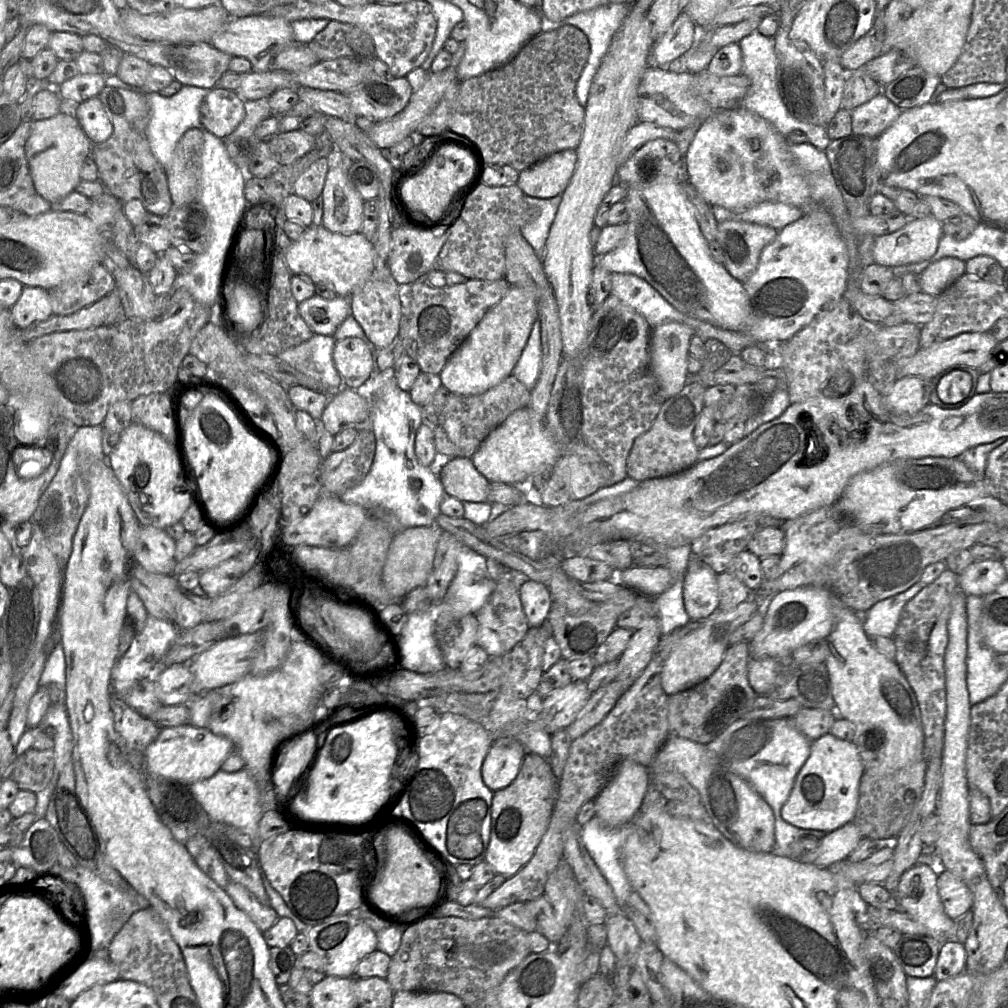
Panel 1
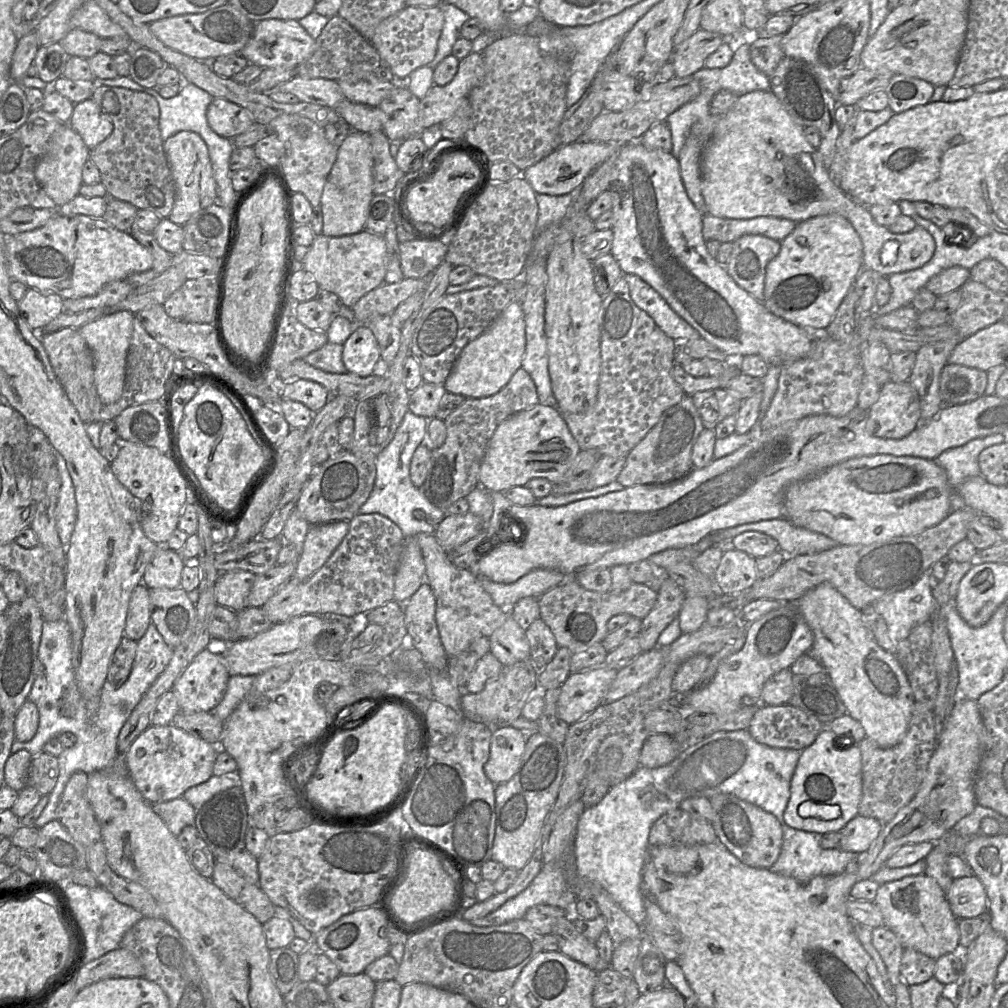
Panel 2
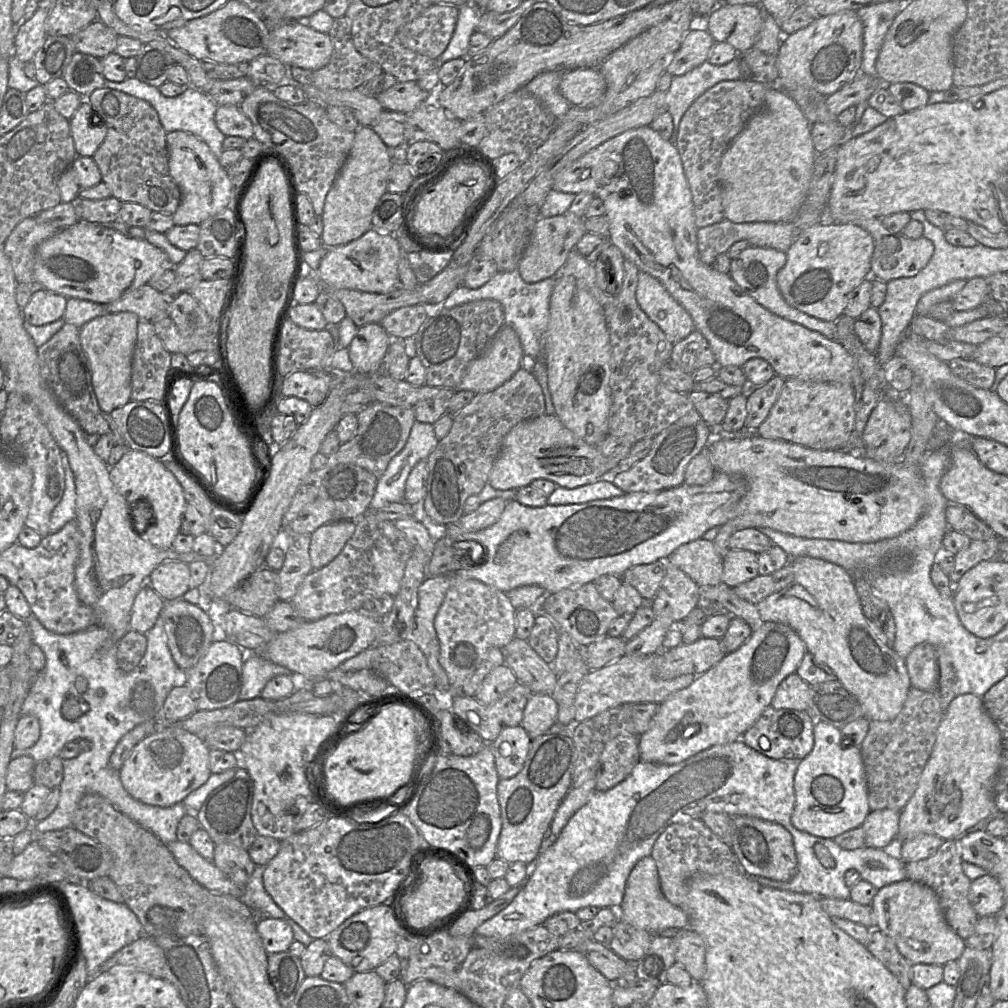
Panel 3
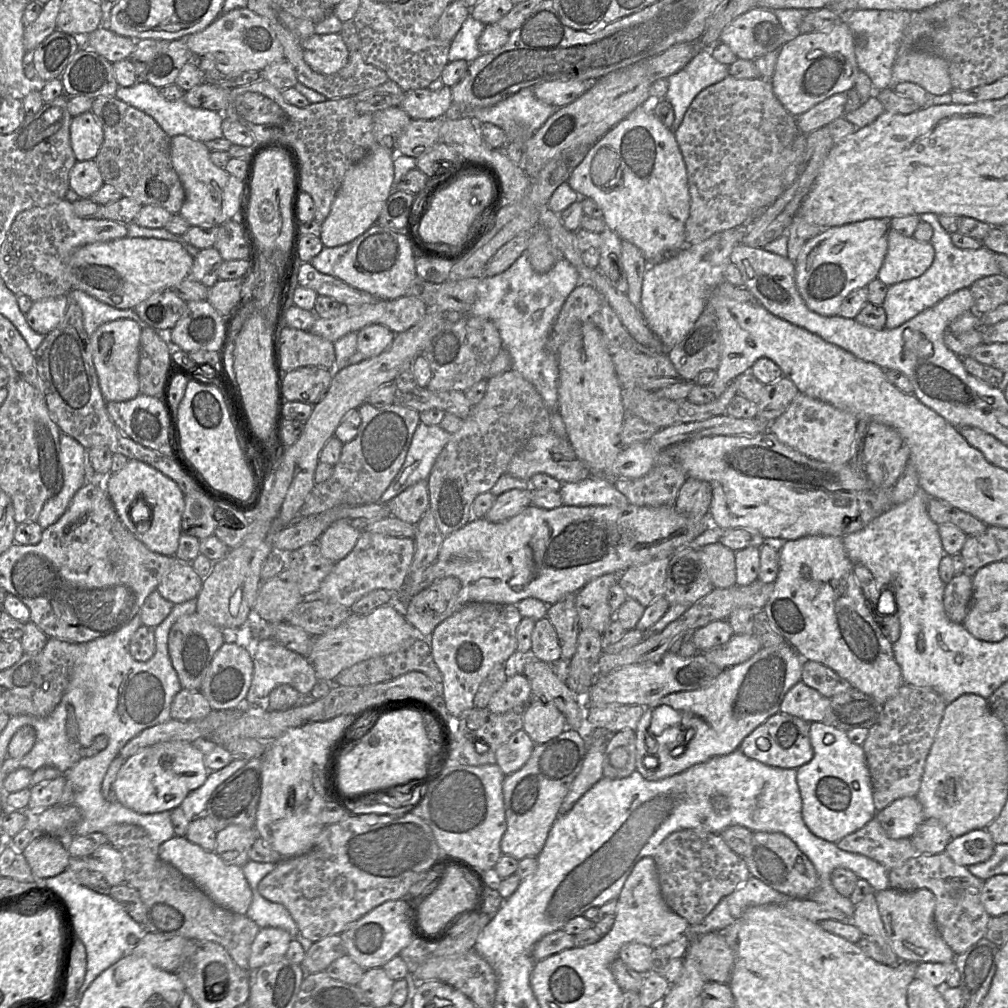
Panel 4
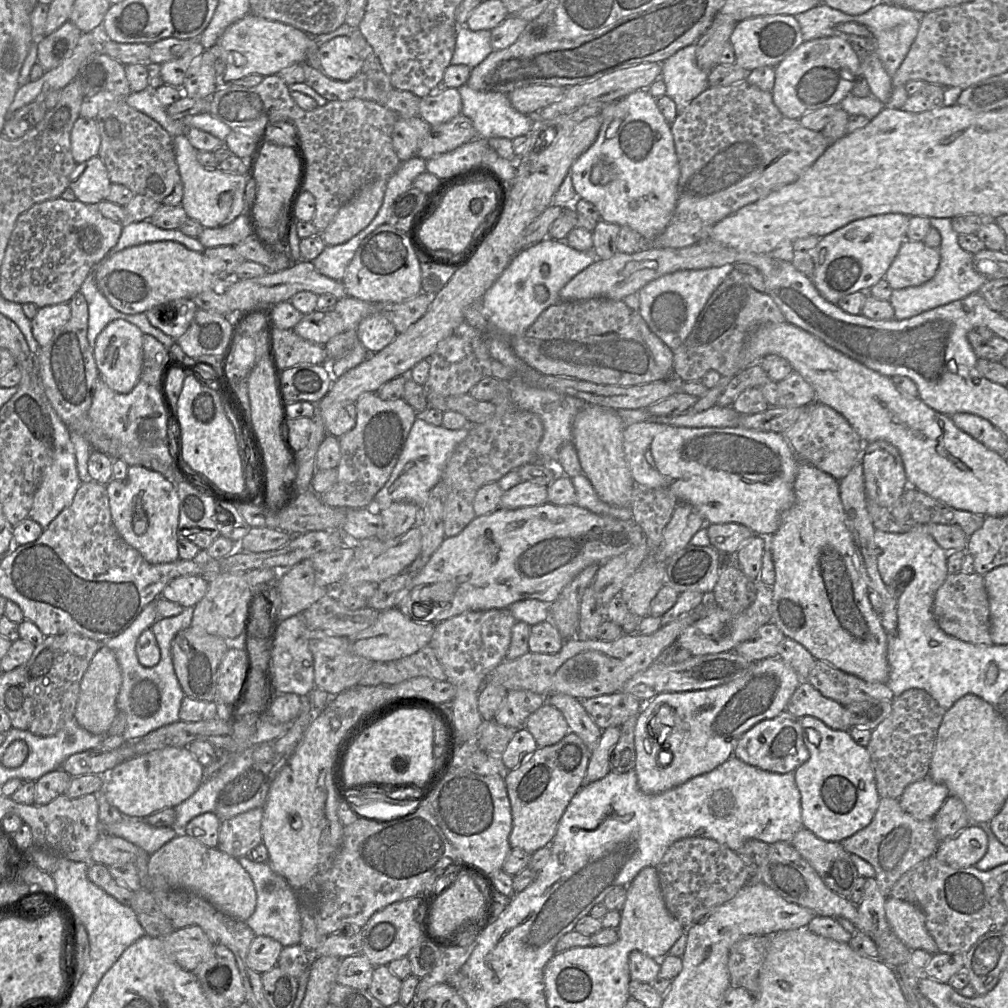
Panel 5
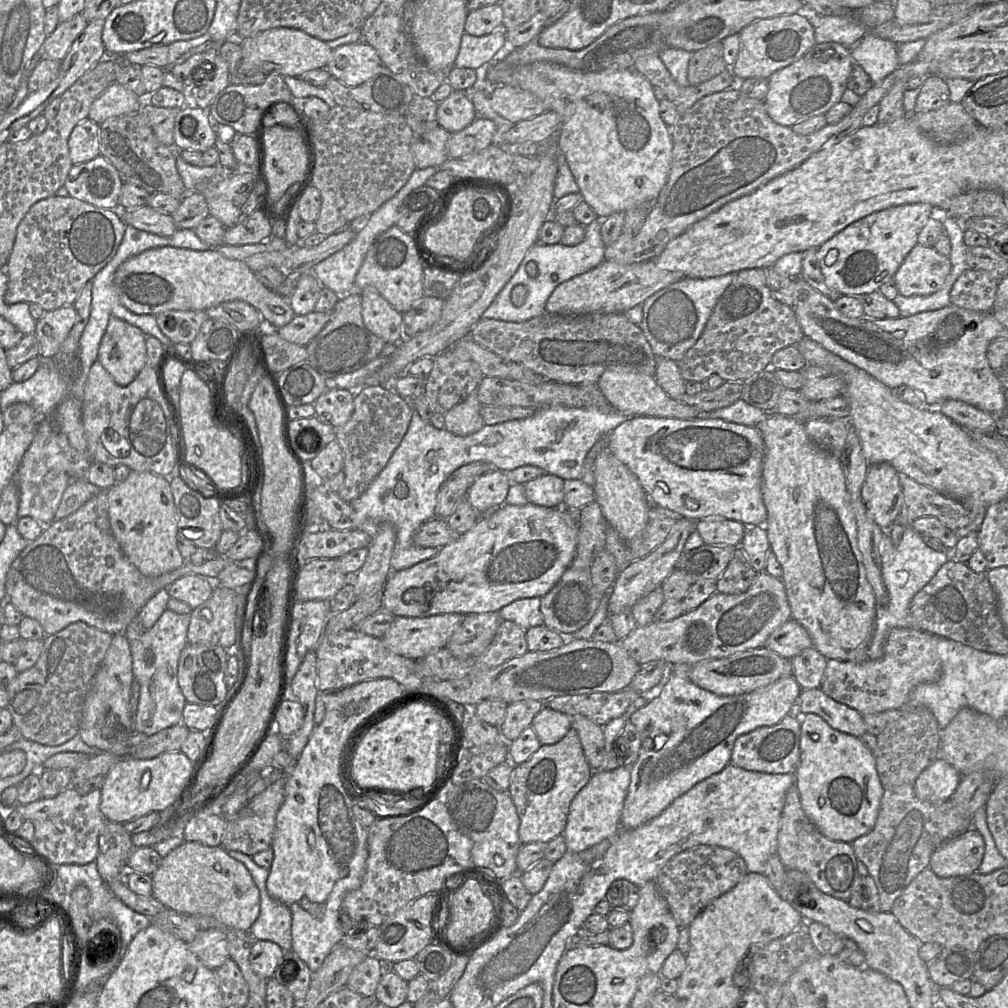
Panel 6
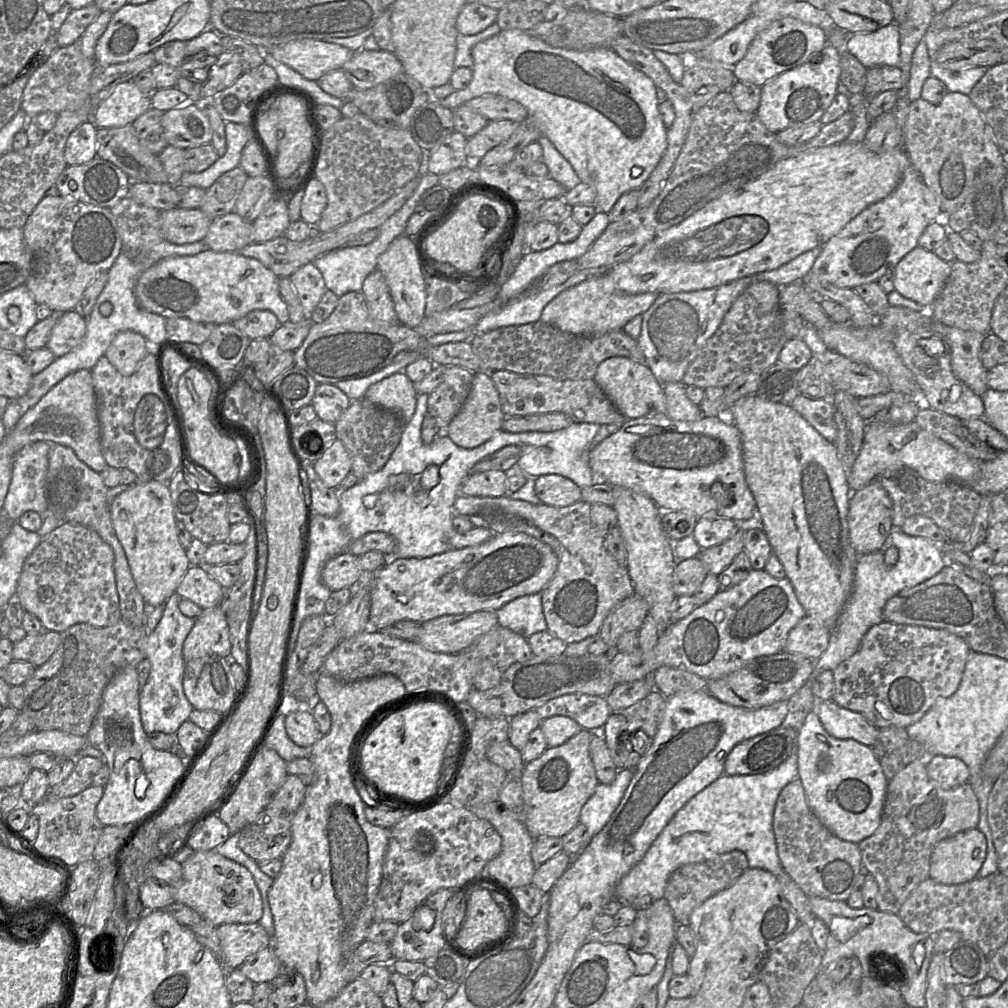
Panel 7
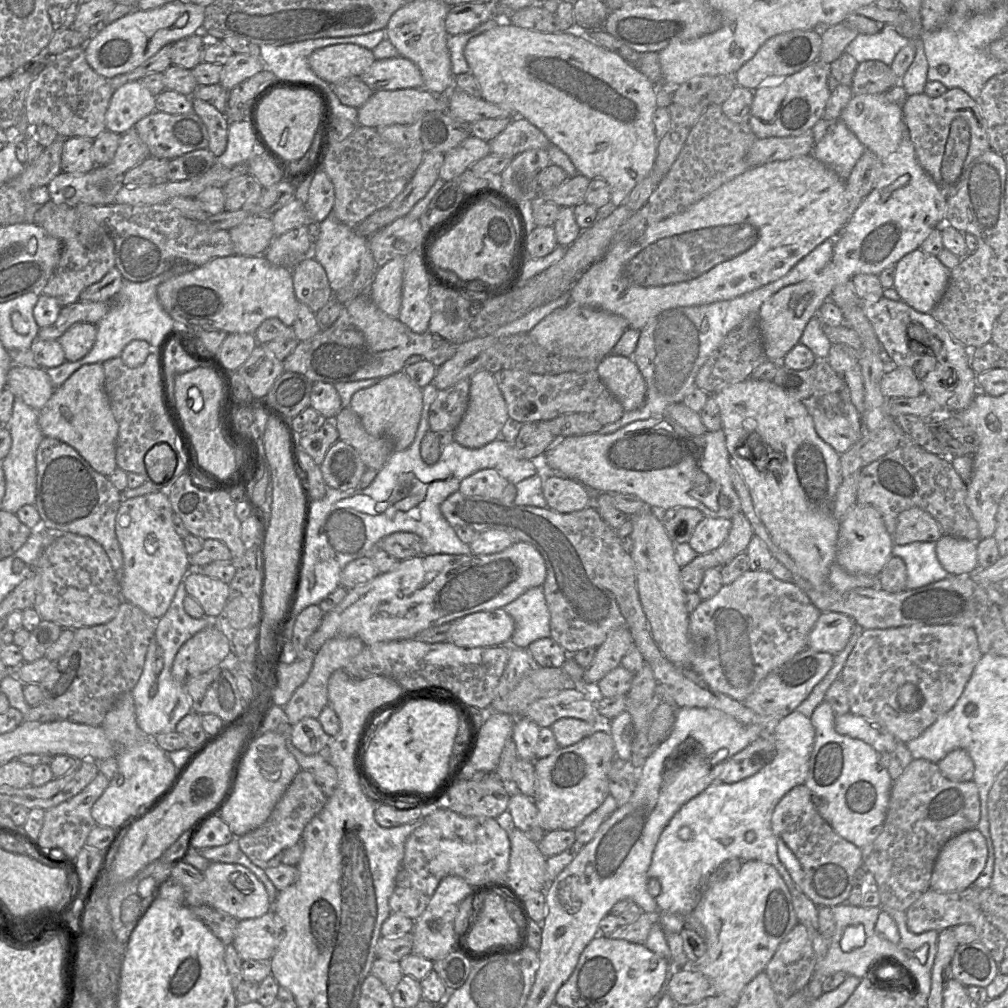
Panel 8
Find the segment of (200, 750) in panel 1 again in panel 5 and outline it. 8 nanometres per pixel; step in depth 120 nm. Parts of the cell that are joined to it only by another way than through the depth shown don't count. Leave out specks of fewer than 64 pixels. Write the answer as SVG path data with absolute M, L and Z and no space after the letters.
M166 747L136 756L117 765L106 775L105 795L123 816L145 819L167 808L175 808L191 797L205 779L204 767L188 747Z

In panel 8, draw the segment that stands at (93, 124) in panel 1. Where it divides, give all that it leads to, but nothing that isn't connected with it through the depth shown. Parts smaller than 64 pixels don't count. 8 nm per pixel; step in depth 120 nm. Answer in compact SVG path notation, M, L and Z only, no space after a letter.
M85 137L66 138L62 147L61 171L67 173L87 173L95 166L92 142Z

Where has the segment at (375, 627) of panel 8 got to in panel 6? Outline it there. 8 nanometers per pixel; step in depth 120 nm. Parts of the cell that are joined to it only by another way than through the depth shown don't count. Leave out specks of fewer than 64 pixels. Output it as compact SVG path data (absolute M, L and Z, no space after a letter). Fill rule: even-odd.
M504 503L500 507L495 508L491 512L483 514L481 517L479 517L475 525L470 530L459 535L454 541L440 548L440 551L436 556L422 561L410 568L391 572L383 587L382 606L380 610L389 612L395 617L427 617L432 615L455 613L466 615L470 613L498 612L500 609L512 603L513 601L522 598L541 598L556 585L565 570L571 565L575 558L579 532L578 514L576 514L576 512L577 511L566 509L566 507L543 507L530 503L517 506ZM413 588L423 588L427 591L427 596L424 603L421 603L421 601L418 599L412 600L408 603L403 600L404 594Z

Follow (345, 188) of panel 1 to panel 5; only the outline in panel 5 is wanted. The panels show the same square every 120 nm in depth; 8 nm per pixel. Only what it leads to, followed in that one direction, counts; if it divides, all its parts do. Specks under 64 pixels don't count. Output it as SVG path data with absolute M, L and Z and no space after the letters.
M387 179L374 180L365 185L338 211L321 237L326 245L347 242L365 229L375 218L383 203Z

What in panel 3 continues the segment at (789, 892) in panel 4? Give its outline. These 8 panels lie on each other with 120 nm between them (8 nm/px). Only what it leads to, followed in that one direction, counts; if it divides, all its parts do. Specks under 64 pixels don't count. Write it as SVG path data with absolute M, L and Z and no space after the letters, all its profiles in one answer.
M749 816L732 817L730 847L736 854L745 874L777 881L789 881L797 873L797 857L790 832L782 825Z

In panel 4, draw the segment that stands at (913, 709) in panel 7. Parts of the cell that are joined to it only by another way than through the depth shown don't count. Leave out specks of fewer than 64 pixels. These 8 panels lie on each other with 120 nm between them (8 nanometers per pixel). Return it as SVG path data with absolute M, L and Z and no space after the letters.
M803 660L801 681L827 698L853 688L832 669L811 660Z

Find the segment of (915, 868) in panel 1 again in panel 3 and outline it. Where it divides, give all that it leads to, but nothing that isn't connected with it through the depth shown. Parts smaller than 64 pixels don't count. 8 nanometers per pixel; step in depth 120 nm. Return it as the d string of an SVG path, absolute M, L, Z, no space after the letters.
M905 879L905 880L902 880L899 882L895 882L895 883L886 885L877 891L877 894L874 896L874 898L872 900L871 908L874 912L874 916L876 919L876 929L883 932L889 938L891 938L894 941L894 943L896 944L899 952L912 965L913 964L937 964L937 965L944 966L949 961L958 960L966 948L965 940L963 940L947 923L938 895L935 893L935 891L932 888L930 888L922 883L919 883L919 882L916 882L913 880L909 880L909 879Z

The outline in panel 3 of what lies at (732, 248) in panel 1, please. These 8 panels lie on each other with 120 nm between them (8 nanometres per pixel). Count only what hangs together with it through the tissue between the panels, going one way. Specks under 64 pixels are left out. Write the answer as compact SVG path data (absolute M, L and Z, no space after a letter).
M750 245L731 259L729 275L746 293L770 312L786 320L803 325L808 329L817 331L831 340L835 340L837 333L835 322L809 316L790 306L783 298L777 285L777 274L786 262L787 255L785 252L773 248Z

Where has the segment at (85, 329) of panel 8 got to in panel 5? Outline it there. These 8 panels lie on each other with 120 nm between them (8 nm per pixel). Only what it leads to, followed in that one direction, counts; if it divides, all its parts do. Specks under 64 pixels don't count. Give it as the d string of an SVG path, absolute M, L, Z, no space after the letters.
M69 303L38 308L34 318L31 319L32 333L40 347L46 346L55 332L62 328L71 315Z

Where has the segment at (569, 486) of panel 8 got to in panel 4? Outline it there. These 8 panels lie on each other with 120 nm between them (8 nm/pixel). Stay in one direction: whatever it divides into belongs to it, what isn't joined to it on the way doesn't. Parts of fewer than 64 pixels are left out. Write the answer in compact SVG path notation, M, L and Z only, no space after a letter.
M532 488L513 489L496 497L485 519L491 522L502 522L519 514L531 504Z

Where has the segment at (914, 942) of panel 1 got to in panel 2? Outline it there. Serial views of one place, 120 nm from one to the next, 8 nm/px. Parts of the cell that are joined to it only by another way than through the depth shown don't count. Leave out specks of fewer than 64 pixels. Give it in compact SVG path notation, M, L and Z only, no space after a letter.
M904 948L900 973L908 985L921 984L934 977L936 960L911 948Z

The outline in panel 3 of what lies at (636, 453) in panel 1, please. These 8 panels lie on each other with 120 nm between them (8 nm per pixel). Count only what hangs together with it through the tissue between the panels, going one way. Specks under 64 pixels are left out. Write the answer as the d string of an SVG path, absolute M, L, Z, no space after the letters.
M693 409L656 435L651 450L643 459L627 470L615 471L609 478L625 493L654 492L679 486L684 482L687 465L715 437L712 428Z

